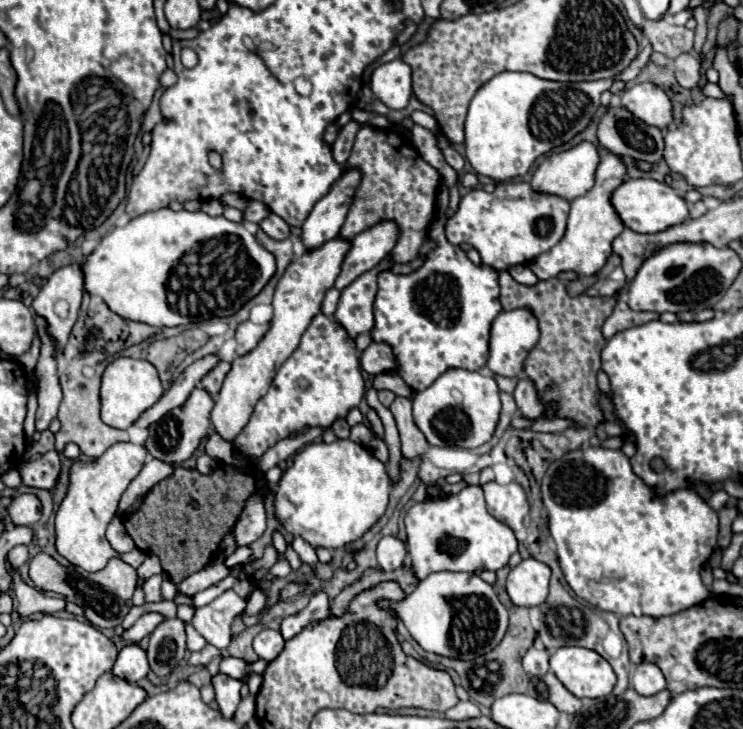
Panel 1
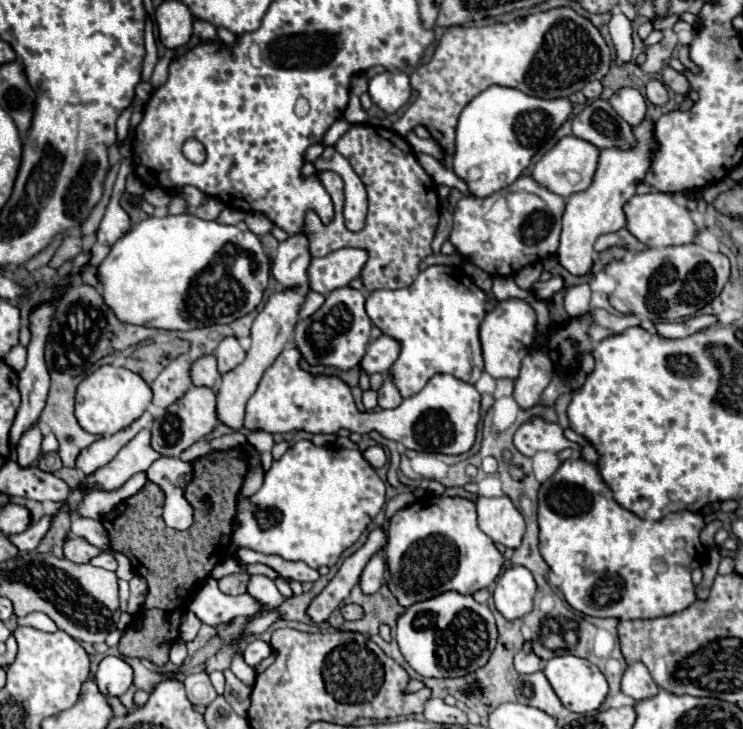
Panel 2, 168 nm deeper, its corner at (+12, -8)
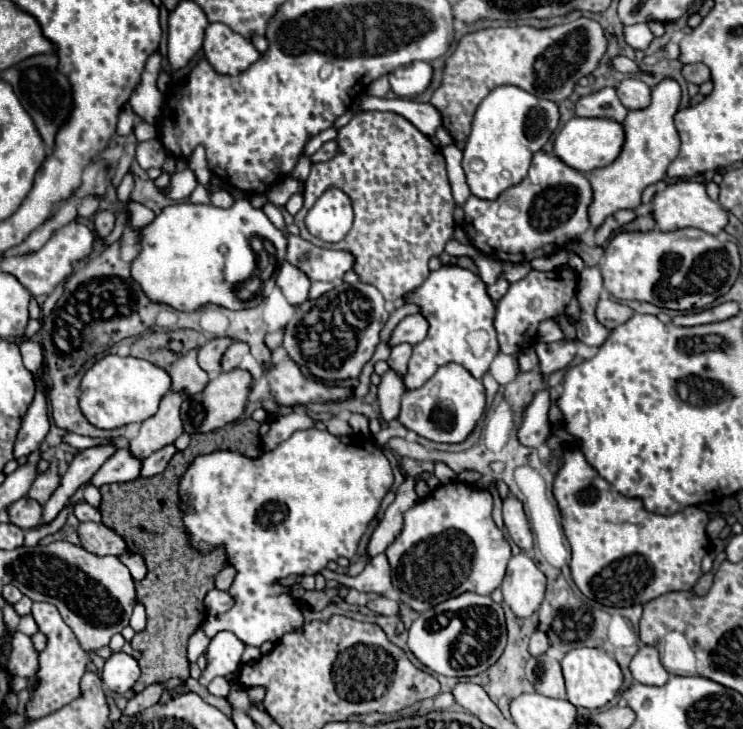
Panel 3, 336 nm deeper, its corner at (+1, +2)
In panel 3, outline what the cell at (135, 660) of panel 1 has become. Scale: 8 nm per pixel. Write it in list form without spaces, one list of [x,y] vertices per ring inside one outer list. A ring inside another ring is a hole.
[[[115,652],[105,662],[101,678],[109,690],[125,694],[127,690],[133,688],[133,684],[139,678],[139,664],[133,656],[125,652]]]

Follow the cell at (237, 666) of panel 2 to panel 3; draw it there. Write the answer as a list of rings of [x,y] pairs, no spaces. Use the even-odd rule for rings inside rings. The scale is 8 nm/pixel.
[[[309,428],[309,430],[297,430],[289,440],[281,442],[273,452],[263,452],[255,460],[251,460],[247,456],[241,456],[237,452],[213,452],[213,454],[197,456],[193,460],[193,464],[187,468],[187,472],[183,474],[181,484],[179,484],[179,494],[183,496],[183,502],[185,502],[185,514],[183,514],[185,526],[187,526],[189,534],[191,534],[191,542],[193,542],[193,546],[197,550],[209,552],[215,546],[225,546],[227,556],[229,556],[229,564],[237,570],[237,578],[235,578],[235,582],[233,582],[233,586],[229,590],[229,594],[235,598],[235,606],[231,610],[227,610],[225,614],[221,614],[219,618],[207,618],[201,624],[201,628],[205,630],[205,634],[209,638],[213,638],[219,630],[231,630],[245,646],[257,646],[259,648],[267,640],[277,642],[285,632],[301,630],[303,616],[301,616],[299,604],[289,596],[289,588],[287,586],[275,586],[273,582],[277,578],[283,578],[283,576],[289,576],[289,574],[317,574],[319,570],[323,570],[327,566],[327,562],[337,560],[339,556],[351,558],[355,554],[357,546],[359,546],[361,536],[365,534],[365,530],[369,528],[371,520],[375,518],[375,514],[377,514],[377,510],[381,506],[383,496],[391,490],[391,486],[393,486],[393,470],[391,470],[389,460],[383,456],[383,452],[371,440],[367,440],[363,436],[357,436],[357,434],[351,434],[351,436],[333,436],[327,430]]]

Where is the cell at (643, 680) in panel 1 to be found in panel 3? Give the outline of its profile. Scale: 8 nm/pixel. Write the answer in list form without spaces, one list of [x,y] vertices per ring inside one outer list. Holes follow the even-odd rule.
[[[641,646],[631,660],[631,674],[635,682],[647,686],[663,686],[669,680],[667,670],[659,662],[659,652],[653,646]]]

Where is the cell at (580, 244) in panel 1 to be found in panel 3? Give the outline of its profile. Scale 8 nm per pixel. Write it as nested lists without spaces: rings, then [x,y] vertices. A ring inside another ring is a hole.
[[[663,80],[651,92],[651,104],[643,110],[631,110],[623,122],[625,142],[617,160],[609,166],[593,170],[587,178],[593,190],[593,202],[589,206],[591,228],[597,230],[607,216],[613,216],[617,210],[637,210],[641,206],[641,194],[649,184],[659,182],[671,160],[679,152],[679,134],[673,124],[673,114],[679,110],[681,88],[675,80]]]

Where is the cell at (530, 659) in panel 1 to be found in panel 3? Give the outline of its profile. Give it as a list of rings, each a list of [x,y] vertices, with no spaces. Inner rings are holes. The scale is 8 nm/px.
[[[537,630],[529,642],[528,649],[531,656],[535,656],[535,658],[537,658],[537,656],[541,656],[541,654],[543,654],[547,648],[549,648],[549,639],[547,634]]]

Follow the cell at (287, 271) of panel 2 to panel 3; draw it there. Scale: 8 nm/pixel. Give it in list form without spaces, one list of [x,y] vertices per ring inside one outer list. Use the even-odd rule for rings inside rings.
[[[285,260],[277,274],[277,286],[283,290],[283,294],[287,296],[287,300],[291,304],[301,304],[307,300],[311,280],[297,266],[293,266],[291,262]]]

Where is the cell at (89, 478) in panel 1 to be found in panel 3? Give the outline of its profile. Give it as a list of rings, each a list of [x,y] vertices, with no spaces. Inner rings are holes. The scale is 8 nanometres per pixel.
[[[167,392],[159,404],[157,414],[141,422],[139,434],[129,440],[129,452],[137,460],[149,458],[153,452],[169,446],[183,434],[183,424],[179,422],[179,406],[183,394]]]

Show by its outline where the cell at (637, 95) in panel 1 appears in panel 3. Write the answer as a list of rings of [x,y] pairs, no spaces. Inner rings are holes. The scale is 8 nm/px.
[[[627,78],[617,86],[621,102],[629,110],[643,110],[651,104],[651,88],[639,78]]]

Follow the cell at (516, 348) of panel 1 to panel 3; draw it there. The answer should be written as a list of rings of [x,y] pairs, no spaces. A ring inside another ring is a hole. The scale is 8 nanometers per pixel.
[[[563,266],[563,272],[553,270],[551,278],[545,272],[531,270],[523,280],[513,282],[509,286],[509,292],[497,302],[497,312],[493,320],[501,352],[509,356],[521,354],[533,342],[533,336],[537,336],[539,322],[565,312],[567,304],[575,296],[575,286],[577,286],[577,274],[567,266]]]

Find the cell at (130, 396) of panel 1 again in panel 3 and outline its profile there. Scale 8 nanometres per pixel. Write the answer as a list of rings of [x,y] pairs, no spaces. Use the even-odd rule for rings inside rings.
[[[109,354],[97,360],[85,372],[81,380],[83,394],[79,398],[79,406],[85,418],[93,426],[113,430],[127,426],[131,422],[143,422],[149,416],[153,416],[159,406],[159,400],[169,392],[169,388],[171,388],[171,378],[163,368],[133,356],[121,358],[117,354]]]

